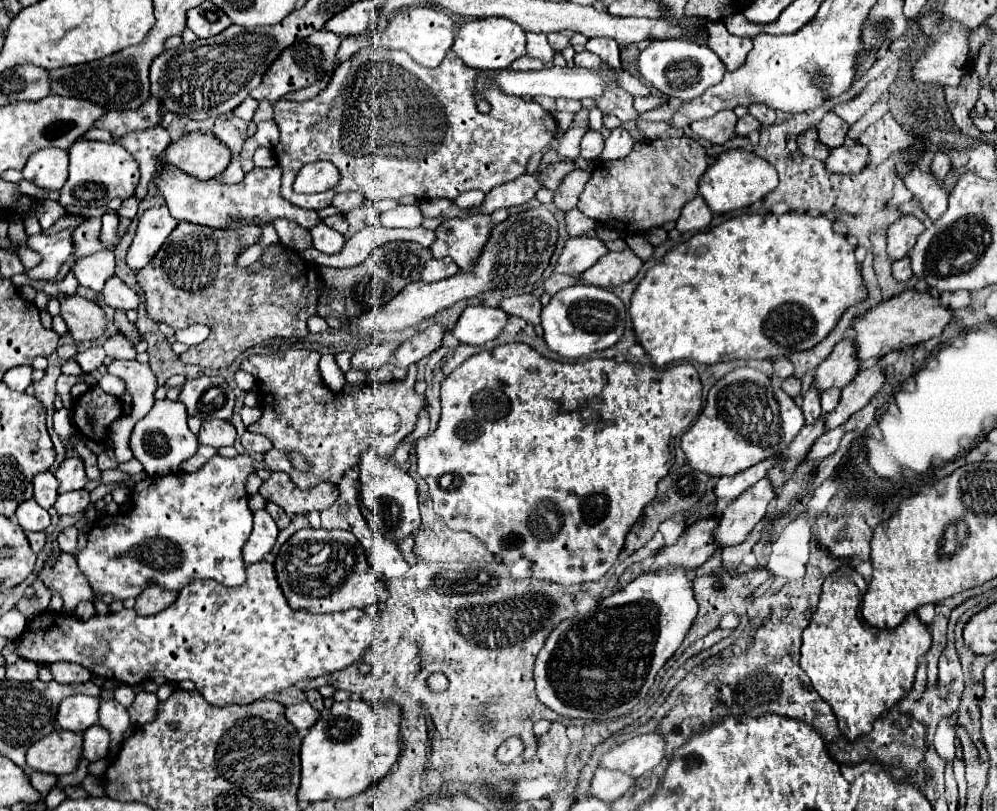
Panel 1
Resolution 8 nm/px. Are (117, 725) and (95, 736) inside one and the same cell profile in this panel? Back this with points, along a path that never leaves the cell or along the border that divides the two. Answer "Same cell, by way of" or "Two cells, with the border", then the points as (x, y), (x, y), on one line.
Two cells, with the border (98, 723), (101, 726), (103, 726), (103, 728), (109, 730), (109, 732), (111, 733), (111, 753)

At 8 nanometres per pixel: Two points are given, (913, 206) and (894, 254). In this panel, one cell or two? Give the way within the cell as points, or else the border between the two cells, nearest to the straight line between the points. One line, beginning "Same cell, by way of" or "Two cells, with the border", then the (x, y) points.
Two cells, with the border (900, 216), (915, 216), (915, 218), (918, 218), (919, 220), (921, 220), (921, 222), (923, 222), (924, 225), (927, 226)

